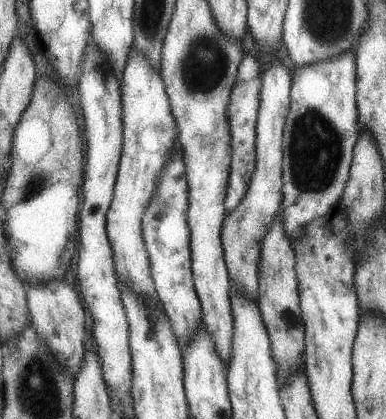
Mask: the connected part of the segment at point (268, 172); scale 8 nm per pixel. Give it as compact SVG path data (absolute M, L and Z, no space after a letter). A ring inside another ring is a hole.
M277 60L267 63L261 75L259 107L255 124L255 169L247 185L245 195L233 211L224 215L221 223L221 245L223 259L228 273L228 282L243 291L251 301L257 301L257 261L259 261L259 243L265 237L273 215L279 211L282 202L282 151L281 138L283 126L289 109L291 87L289 69Z

